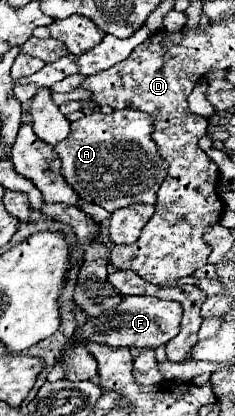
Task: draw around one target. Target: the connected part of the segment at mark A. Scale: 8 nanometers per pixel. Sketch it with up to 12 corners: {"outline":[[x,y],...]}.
{"outline":[[92,112],[54,150],[74,192],[154,204],[166,162],[144,112]]}

